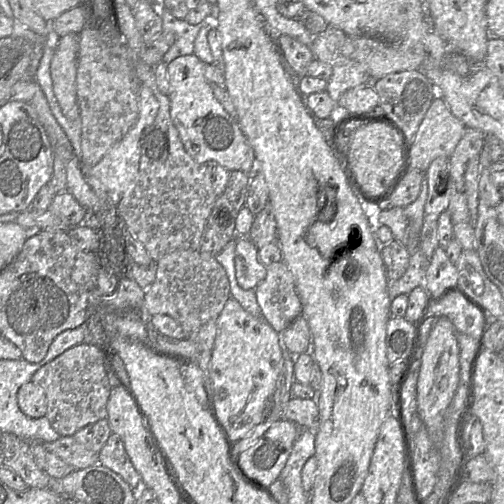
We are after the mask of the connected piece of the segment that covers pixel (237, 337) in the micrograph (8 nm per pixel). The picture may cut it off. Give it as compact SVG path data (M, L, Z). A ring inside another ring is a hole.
M230 298L217 319L217 334L210 360L210 379L213 389L213 403L217 415L233 440L239 440L263 419L267 400L272 395L282 368L282 350L279 346L280 334L263 318L247 312L237 300Z

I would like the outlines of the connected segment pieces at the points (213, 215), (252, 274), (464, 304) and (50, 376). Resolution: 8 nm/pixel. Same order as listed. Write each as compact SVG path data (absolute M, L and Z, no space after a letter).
M235 170L230 172L224 192L219 195L207 219L199 250L215 256L236 237L235 221L246 204L251 175Z
M237 236L235 271L238 284L245 290L254 290L266 276L267 267L260 261L258 248L248 236Z
M449 290L441 297L431 300L428 315L434 318L447 317L459 333L476 339L483 324L479 310L456 290Z
M90 343L73 346L36 371L31 381L41 386L46 394L46 418L60 436L73 436L83 427L107 418L107 402L111 387L105 370L106 349Z

